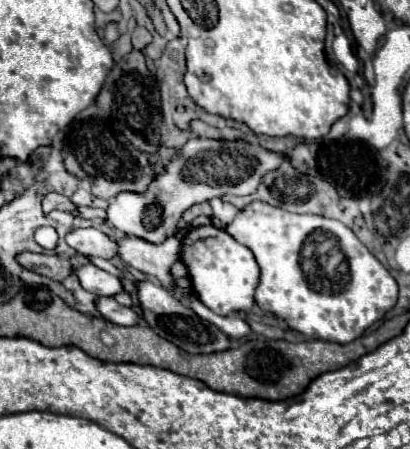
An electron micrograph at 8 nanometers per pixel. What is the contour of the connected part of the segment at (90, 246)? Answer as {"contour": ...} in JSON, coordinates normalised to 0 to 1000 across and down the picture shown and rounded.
{"contour":[[[180,510],[161,528],[161,541],[200,568],[273,577],[283,568],[283,541],[273,528],[254,523],[244,510]]]}

